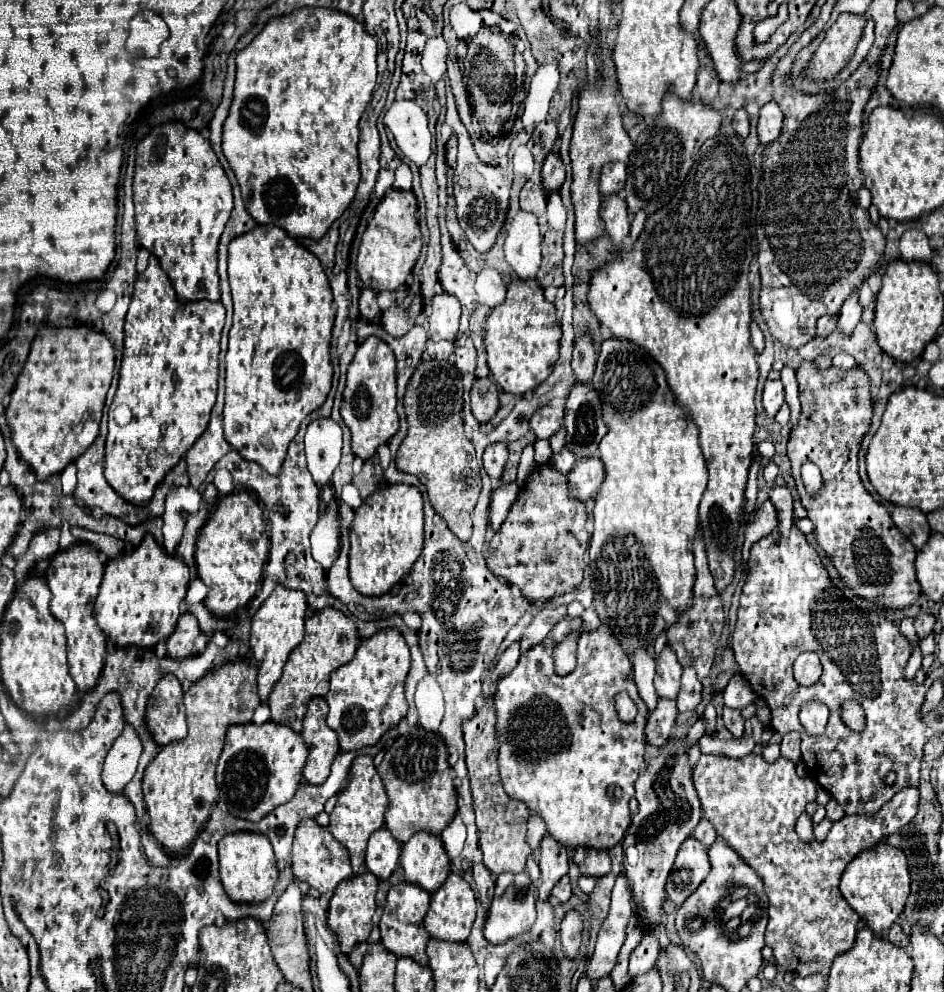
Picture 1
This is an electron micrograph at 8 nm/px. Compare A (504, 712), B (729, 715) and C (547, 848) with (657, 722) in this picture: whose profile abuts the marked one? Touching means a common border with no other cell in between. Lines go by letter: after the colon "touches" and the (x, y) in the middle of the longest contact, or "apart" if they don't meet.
A: touches (644, 727)
B: apart
C: apart

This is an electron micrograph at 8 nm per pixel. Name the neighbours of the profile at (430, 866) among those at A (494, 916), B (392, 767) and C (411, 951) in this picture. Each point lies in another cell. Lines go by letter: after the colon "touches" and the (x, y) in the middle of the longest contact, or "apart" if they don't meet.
A: apart
B: touches (420, 831)
C: touches (419, 886)

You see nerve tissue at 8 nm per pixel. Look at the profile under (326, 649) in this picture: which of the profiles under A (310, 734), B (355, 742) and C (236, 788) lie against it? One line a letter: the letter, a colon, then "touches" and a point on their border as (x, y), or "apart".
A: touches (306, 711)
B: touches (342, 665)
C: touches (286, 725)

